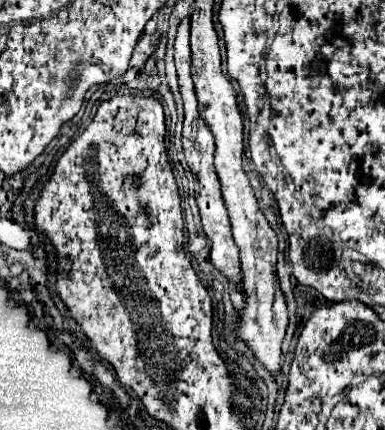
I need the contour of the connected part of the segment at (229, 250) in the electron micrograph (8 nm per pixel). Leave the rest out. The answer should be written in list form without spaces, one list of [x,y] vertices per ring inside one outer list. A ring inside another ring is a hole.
[[[185,17],[179,27],[177,27],[177,37],[175,37],[175,67],[177,67],[177,79],[179,79],[179,91],[183,97],[183,107],[185,107],[185,121],[183,121],[183,153],[185,159],[191,167],[191,173],[195,177],[195,199],[197,205],[201,205],[201,225],[211,239],[211,263],[239,289],[241,287],[241,269],[239,269],[239,249],[235,247],[235,241],[231,237],[231,225],[227,219],[227,207],[223,203],[223,197],[219,195],[219,177],[215,175],[215,165],[213,165],[213,153],[215,153],[215,143],[209,127],[203,123],[203,119],[197,113],[197,99],[193,91],[193,79],[189,73],[191,67],[191,51],[189,51],[189,17]]]

